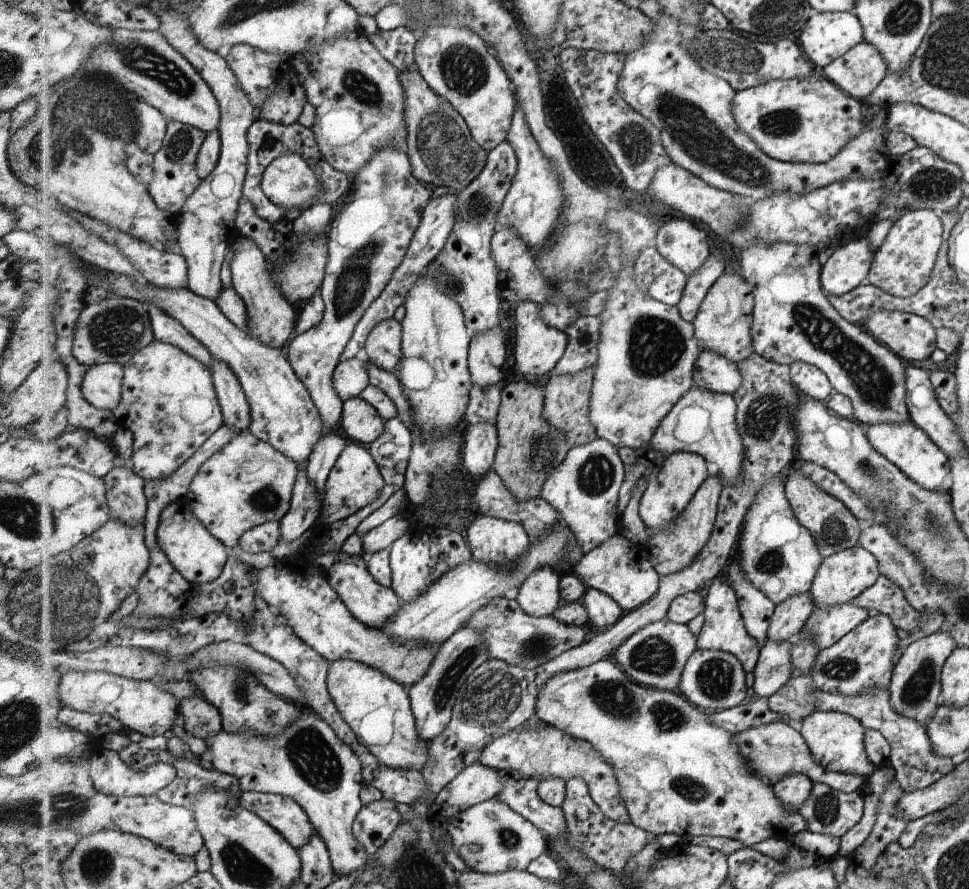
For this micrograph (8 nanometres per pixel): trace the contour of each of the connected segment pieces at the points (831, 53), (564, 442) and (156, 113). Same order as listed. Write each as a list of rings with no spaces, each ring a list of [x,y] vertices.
[[[853,12],[817,13],[798,38],[809,60],[820,70],[865,41],[864,26]]]
[[[595,367],[569,375],[551,374],[544,388],[525,378],[502,390],[502,404],[496,422],[499,449],[493,470],[519,502],[542,496],[553,470],[564,464],[572,447],[590,444],[599,434],[590,418]]]
[[[146,101],[137,104],[137,116],[141,118],[139,118],[138,136],[135,142],[144,152],[155,156],[164,146],[169,120],[161,110],[150,106]]]

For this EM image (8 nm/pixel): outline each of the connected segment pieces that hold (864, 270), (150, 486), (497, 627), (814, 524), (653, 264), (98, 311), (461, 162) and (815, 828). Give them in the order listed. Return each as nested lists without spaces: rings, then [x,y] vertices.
[[[867,239],[837,246],[822,270],[822,288],[826,294],[842,296],[867,283],[877,250]]]
[[[227,424],[223,425],[221,430],[217,430],[217,434],[213,434],[213,438],[210,438],[193,456],[185,461],[185,464],[181,464],[181,468],[179,470],[175,470],[175,474],[171,474],[167,480],[151,480],[151,482],[147,482],[147,498],[149,498],[149,514],[147,514],[147,519],[145,519],[146,530],[145,532],[145,542],[147,542],[147,546],[149,550],[153,550],[155,546],[159,546],[158,544],[158,526],[160,523],[160,516],[162,515],[163,510],[169,506],[169,504],[173,504],[177,498],[181,498],[181,496],[185,496],[188,494],[191,488],[191,482],[193,482],[193,478],[197,476],[199,473],[199,468],[213,456],[213,454],[217,454],[220,450],[223,450],[235,438],[237,435],[241,434],[241,432],[235,432],[233,428],[229,428]]]
[[[505,597],[489,602],[489,606],[473,614],[473,618],[463,628],[475,628],[483,632],[490,659],[501,659],[529,670],[553,661],[561,654],[583,645],[587,640],[587,632],[583,626],[567,625],[553,616],[533,617],[521,608],[517,599],[508,600]]]
[[[795,472],[786,481],[786,494],[796,518],[816,539],[823,559],[860,545],[864,523],[840,500],[818,488],[811,479]]]
[[[656,246],[646,249],[636,262],[636,281],[647,288],[650,296],[668,306],[681,302],[688,276],[661,255]]]
[[[117,295],[87,305],[75,328],[73,356],[86,366],[119,363],[125,366],[133,356],[155,340],[149,308],[142,302]]]
[[[419,71],[404,73],[401,80],[408,96],[407,152],[413,175],[420,182],[431,183],[438,188],[449,187],[460,192],[465,191],[484,172],[490,152],[473,139],[463,116],[428,86]]]
[[[814,784],[809,800],[800,813],[807,820],[810,832],[842,838],[863,818],[865,796],[862,791],[845,793],[829,784]]]

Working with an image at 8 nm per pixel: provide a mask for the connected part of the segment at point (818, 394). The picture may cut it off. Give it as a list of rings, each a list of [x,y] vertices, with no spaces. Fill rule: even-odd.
[[[798,361],[790,366],[792,382],[803,396],[826,402],[831,398],[833,386],[823,370],[817,366]]]

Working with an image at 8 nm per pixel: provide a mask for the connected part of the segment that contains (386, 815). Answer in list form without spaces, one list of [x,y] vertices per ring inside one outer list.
[[[385,798],[362,805],[353,826],[357,840],[371,856],[393,836],[401,824],[401,812],[395,801]]]

